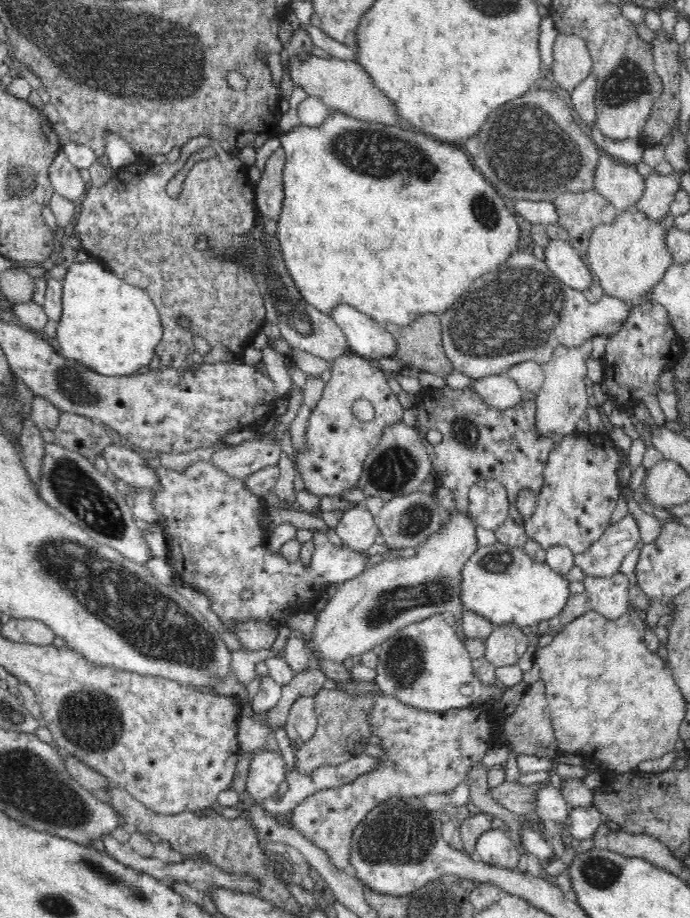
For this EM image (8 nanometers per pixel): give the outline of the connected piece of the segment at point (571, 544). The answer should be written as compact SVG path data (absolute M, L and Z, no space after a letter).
M575 433L561 437L555 450L548 455L541 492L537 495L536 512L524 523L528 538L536 541L545 551L564 546L574 554L584 553L594 542L598 542L611 525L611 515L621 486L616 472L622 460L628 461L627 458L628 452L614 445L607 435Z

